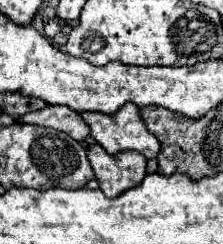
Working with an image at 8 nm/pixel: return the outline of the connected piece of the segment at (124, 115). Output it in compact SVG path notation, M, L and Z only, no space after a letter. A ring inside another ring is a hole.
M126 103L114 115L104 113L80 113L92 127L92 137L112 155L120 151L138 151L146 159L154 159L160 151L158 139L144 127L140 109L134 103Z

